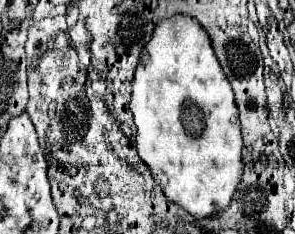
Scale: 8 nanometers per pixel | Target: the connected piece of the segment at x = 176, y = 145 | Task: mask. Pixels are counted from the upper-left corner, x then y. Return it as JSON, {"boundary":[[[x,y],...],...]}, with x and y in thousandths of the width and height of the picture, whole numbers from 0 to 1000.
{"boundary":[[[583,68],[583,77],[556,77],[542,85],[542,103],[522,120],[515,171],[488,197],[468,291],[454,308],[454,350],[447,350],[447,427],[441,427],[441,470],[454,487],[454,530],[468,547],[468,667],[481,675],[481,692],[508,718],[529,786],[542,786],[556,838],[617,880],[624,897],[637,897],[658,932],[725,932],[739,906],[753,906],[766,880],[780,880],[786,863],[786,829],[814,786],[820,761],[820,581],[814,581],[814,521],[807,521],[807,462],[793,436],[793,393],[780,376],[780,350],[766,342],[766,316],[753,308],[753,282],[719,214],[712,188],[712,154],[698,145],[698,128],[644,68]]]}

